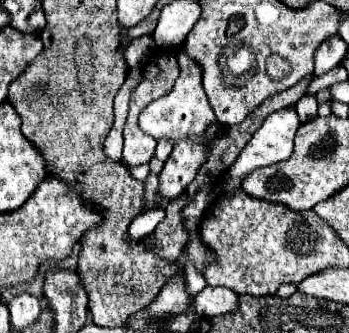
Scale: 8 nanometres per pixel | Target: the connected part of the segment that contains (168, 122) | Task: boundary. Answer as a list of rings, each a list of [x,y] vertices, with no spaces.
[[[179,48],[179,78],[175,82],[175,88],[165,94],[163,98],[151,102],[139,116],[139,126],[143,132],[151,134],[153,138],[167,138],[167,140],[173,140],[173,142],[179,142],[183,138],[197,138],[199,134],[203,134],[203,130],[211,124],[215,124],[215,114],[211,112],[211,106],[207,102],[207,96],[205,96],[205,90],[203,90],[203,84],[201,84],[201,66],[187,56],[185,48]]]

